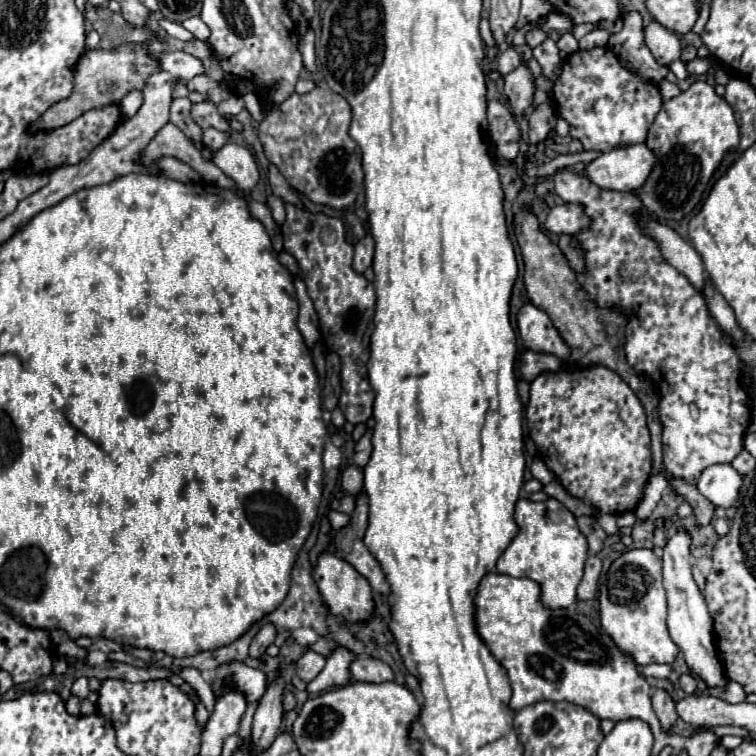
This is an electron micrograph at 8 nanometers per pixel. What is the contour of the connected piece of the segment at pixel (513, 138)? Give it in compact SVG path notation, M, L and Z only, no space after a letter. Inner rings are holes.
M491 100L489 110L487 110L487 120L489 120L489 132L491 132L491 142L497 158L513 162L519 154L519 122L511 114L511 110L499 102Z

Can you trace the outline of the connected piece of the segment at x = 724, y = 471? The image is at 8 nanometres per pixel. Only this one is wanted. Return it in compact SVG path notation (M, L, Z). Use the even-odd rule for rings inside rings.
M713 464L701 472L695 486L713 506L731 508L739 496L741 482L743 478L731 464Z

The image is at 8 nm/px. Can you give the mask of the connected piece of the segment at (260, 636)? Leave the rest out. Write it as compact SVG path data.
M265 624L265 626L261 626L261 630L257 632L257 636L255 636L255 638L253 638L253 642L251 642L249 656L253 656L253 658L263 656L263 654L265 654L265 650L273 644L275 636L277 636L277 628L275 628L273 624Z

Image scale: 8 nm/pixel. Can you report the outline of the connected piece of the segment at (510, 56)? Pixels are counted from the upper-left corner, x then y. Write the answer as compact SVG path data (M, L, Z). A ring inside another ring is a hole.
M513 48L505 50L505 52L499 56L497 70L499 70L501 76L507 76L507 74L509 74L511 70L515 70L517 66L519 66L519 54L517 54Z

